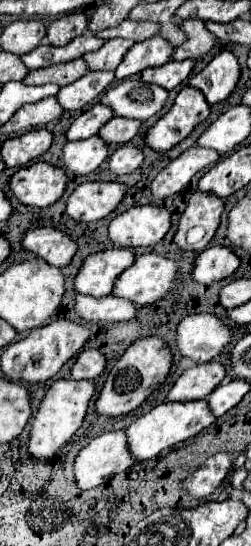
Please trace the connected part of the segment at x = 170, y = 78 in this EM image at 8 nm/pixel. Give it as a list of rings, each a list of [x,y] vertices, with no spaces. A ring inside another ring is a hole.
[[[170,60],[158,68],[146,68],[142,70],[142,80],[144,82],[150,82],[150,84],[160,84],[162,88],[166,90],[172,90],[176,88],[178,84],[182,84],[192,68],[196,66],[196,60],[182,60],[182,62],[176,62],[176,60]]]

